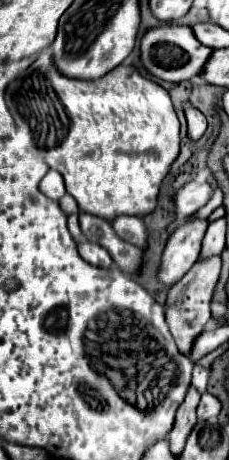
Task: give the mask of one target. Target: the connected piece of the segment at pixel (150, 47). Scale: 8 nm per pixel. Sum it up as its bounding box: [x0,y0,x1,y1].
[141,23,213,83]

